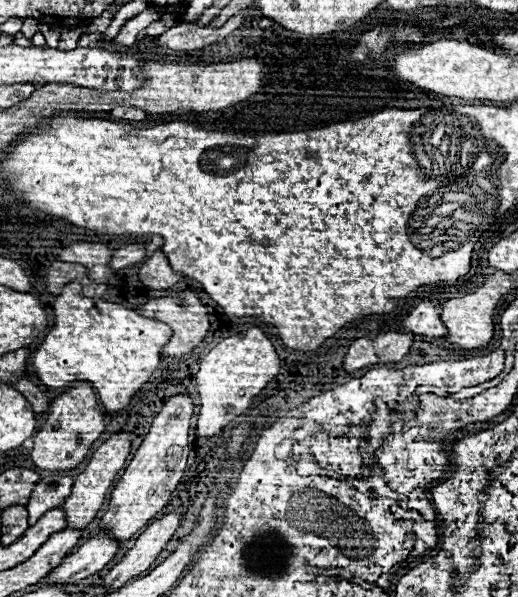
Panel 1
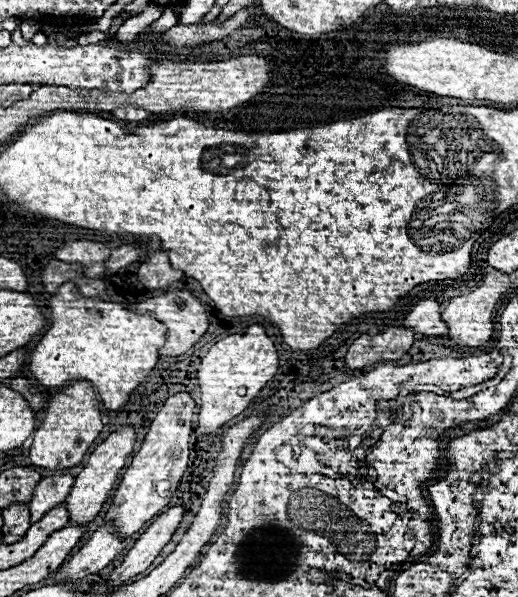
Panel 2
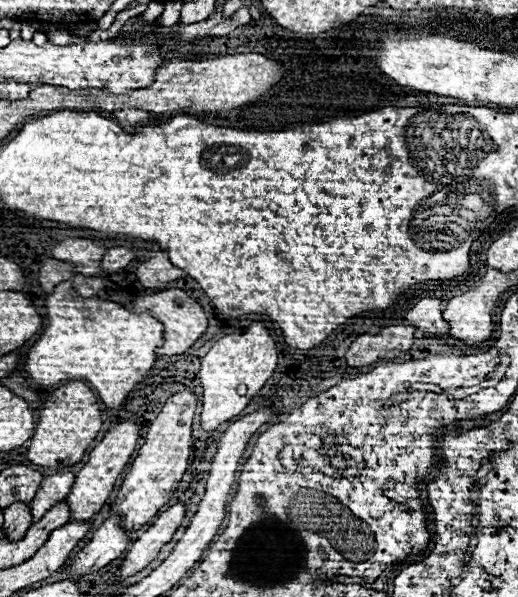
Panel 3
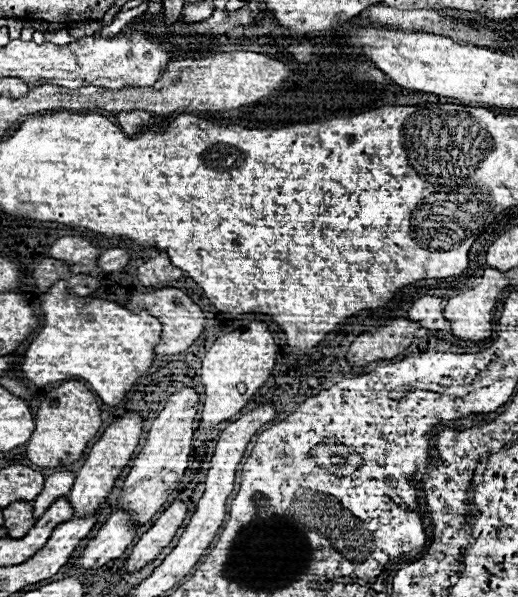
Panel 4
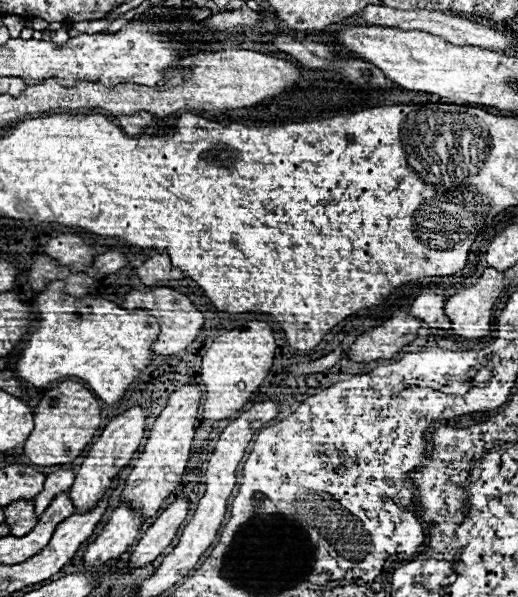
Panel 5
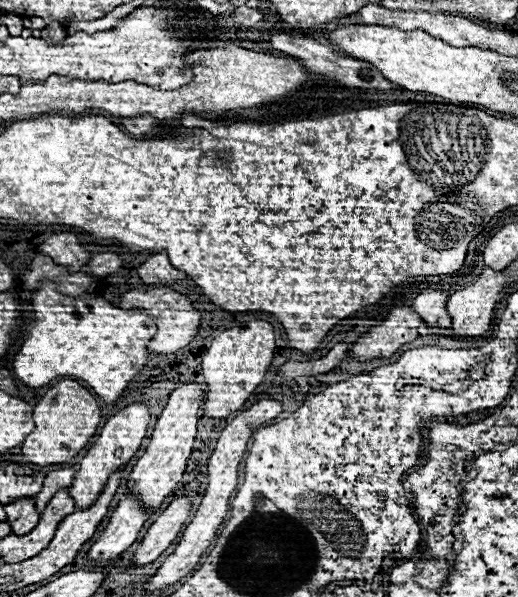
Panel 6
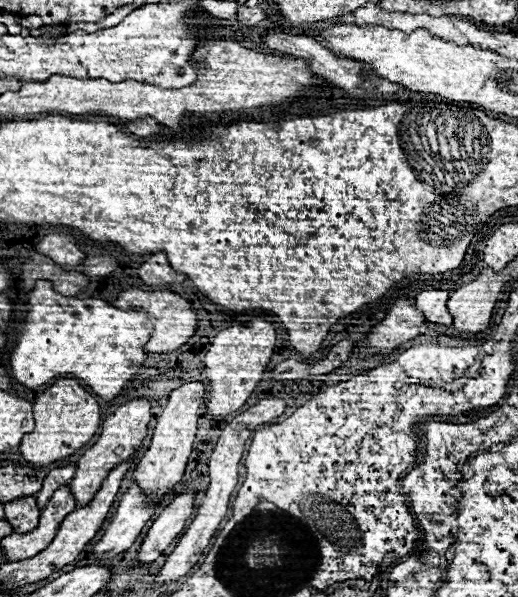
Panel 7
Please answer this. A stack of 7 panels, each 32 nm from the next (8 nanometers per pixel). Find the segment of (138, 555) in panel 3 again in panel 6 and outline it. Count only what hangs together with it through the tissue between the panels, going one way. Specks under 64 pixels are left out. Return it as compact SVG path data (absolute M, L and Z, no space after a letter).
M174 500L160 516L158 520L148 528L144 540L140 542L134 562L136 566L144 566L154 562L178 536L180 528L184 526L186 518L190 516L192 500Z

